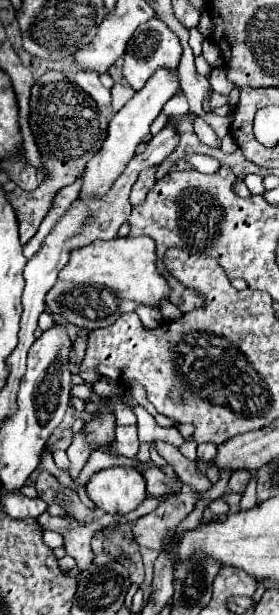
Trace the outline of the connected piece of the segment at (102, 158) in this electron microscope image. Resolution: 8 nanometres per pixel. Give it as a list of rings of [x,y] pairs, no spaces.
[[[158,69],[158,73],[154,73],[154,77],[150,77],[146,87],[136,91],[136,95],[114,115],[114,119],[108,125],[108,137],[106,137],[102,149],[98,151],[98,155],[94,155],[90,159],[90,163],[84,169],[84,183],[82,183],[80,197],[94,197],[98,193],[104,193],[114,183],[114,177],[118,177],[118,173],[122,173],[122,169],[126,167],[126,161],[130,161],[130,157],[134,157],[136,147],[142,143],[142,137],[146,133],[150,133],[152,121],[158,117],[164,103],[176,91],[178,91],[178,73],[176,71],[170,73],[170,69]]]

